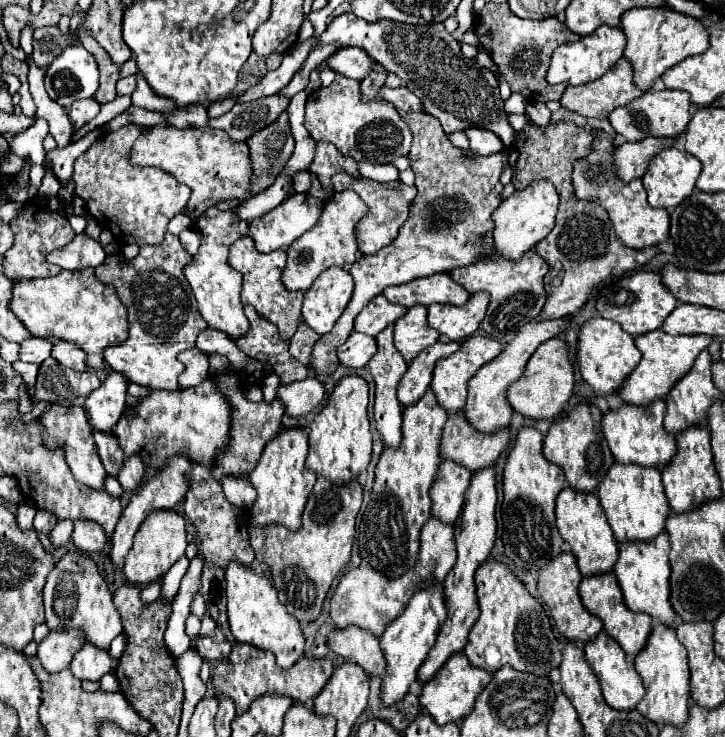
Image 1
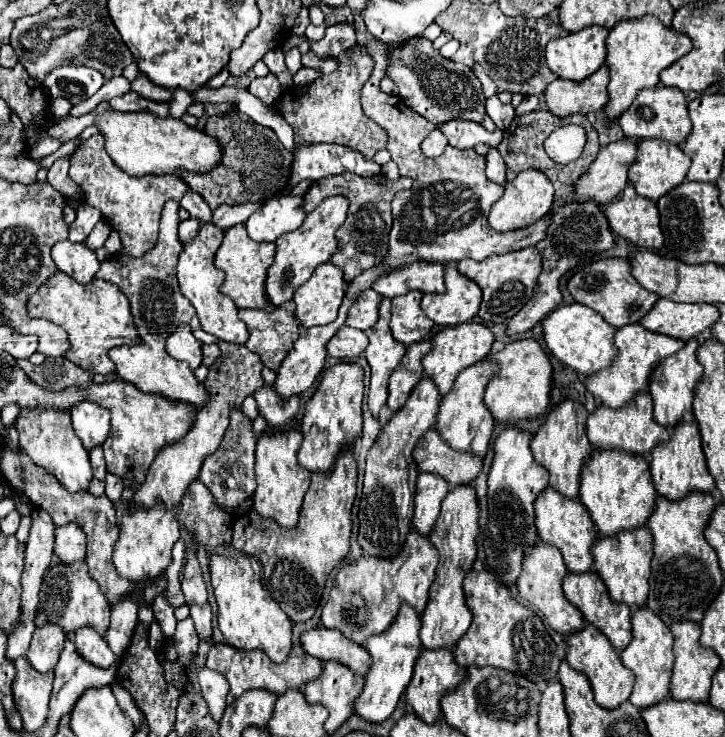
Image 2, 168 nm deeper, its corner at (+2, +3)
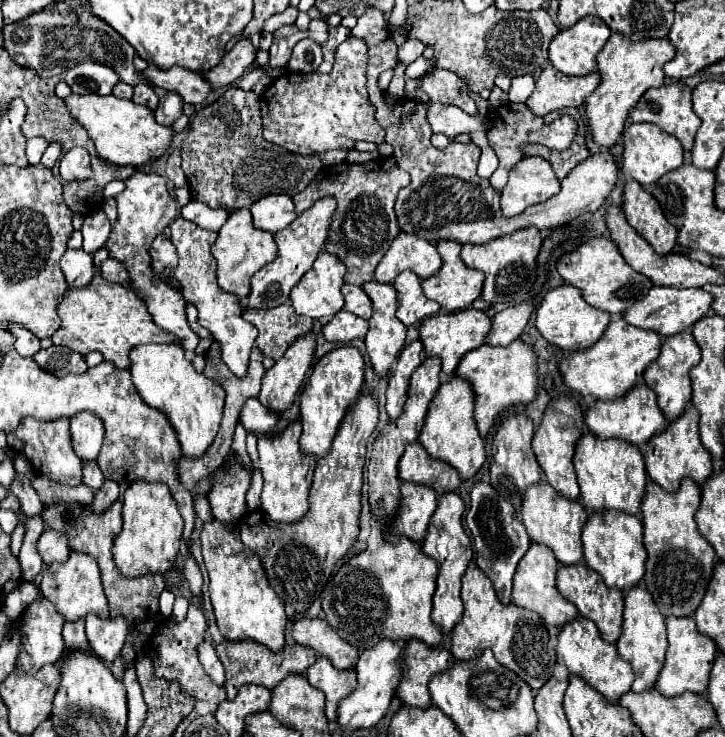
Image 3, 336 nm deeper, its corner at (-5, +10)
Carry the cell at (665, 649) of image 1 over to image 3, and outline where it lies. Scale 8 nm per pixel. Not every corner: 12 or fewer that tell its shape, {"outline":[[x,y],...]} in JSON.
{"outline":[[636,585],[624,593],[618,655],[632,691],[650,689],[668,649],[664,615]]}

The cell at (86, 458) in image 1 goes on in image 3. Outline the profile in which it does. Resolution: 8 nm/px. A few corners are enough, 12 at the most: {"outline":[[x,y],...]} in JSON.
{"outline":[[24,417],[8,447],[34,471],[80,485],[68,419]]}

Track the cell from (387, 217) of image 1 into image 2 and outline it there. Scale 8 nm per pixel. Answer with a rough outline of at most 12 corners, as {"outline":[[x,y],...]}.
{"outline":[[383,174],[325,176],[305,210],[343,194],[351,202],[331,258],[347,282],[389,246],[393,196],[413,184]]}

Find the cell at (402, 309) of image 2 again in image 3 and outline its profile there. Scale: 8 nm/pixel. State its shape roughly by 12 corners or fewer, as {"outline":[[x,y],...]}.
{"outline":[[404,271],[394,279],[396,317],[404,325],[436,315],[440,305],[426,299],[420,277]]}

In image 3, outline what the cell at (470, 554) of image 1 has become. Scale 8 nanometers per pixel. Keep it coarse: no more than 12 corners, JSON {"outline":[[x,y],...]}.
{"outline":[[458,493],[438,497],[426,539],[436,543],[432,619],[450,633],[464,609],[460,579],[472,559]]}

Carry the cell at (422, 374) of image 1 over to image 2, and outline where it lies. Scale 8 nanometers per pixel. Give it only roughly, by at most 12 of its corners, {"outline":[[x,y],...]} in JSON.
{"outline":[[429,340],[411,344],[389,378],[391,412],[407,402],[423,378]]}

